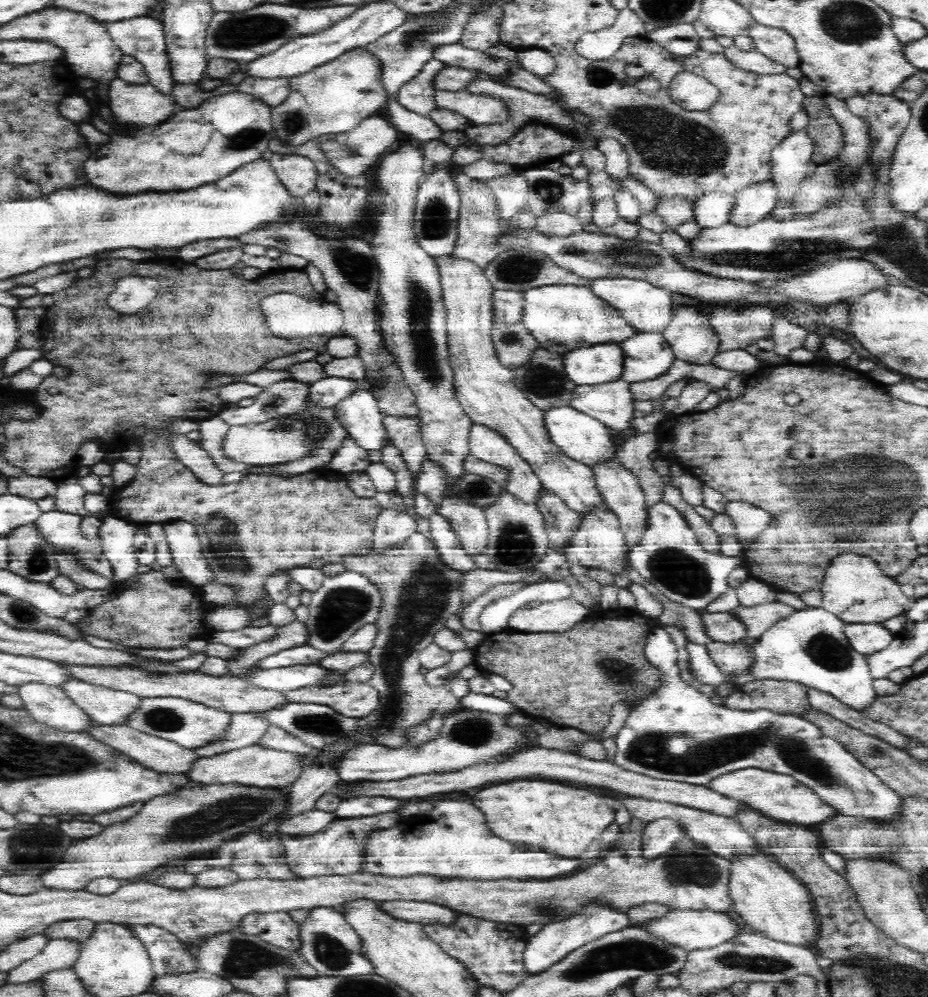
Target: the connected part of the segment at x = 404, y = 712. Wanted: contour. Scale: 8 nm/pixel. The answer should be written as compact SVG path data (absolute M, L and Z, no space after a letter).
M420 533L412 535L403 547L395 551L388 551L383 555L378 555L371 551L363 557L348 557L343 564L348 571L357 572L380 591L380 612L376 618L376 636L372 648L369 650L369 661L375 668L375 673L369 680L373 688L380 692L380 705L374 712L370 712L362 719L364 724L370 725L376 729L378 733L378 744L398 748L409 744L405 742L404 732L412 726L421 724L426 721L432 712L437 712L441 717L450 712L455 712L460 705L459 699L450 691L452 680L457 677L458 672L454 673L451 678L448 678L441 685L430 686L424 680L424 674L420 673L421 660L419 654L428 646L431 645L435 632L438 632L444 626L457 630L465 640L468 640L468 646L475 648L480 644L480 637L477 637L476 632L466 630L463 627L463 612L464 609L471 607L471 604L477 599L485 595L490 588L494 586L512 584L513 582L526 582L528 584L539 583L544 580L543 575L548 573L559 573L563 575L564 580L571 586L572 598L577 600L582 606L595 611L597 598L590 595L585 587L573 578L574 575L569 573L568 563L564 563L563 551L548 551L548 554L539 560L533 567L525 571L504 572L503 570L488 570L488 569L472 569L462 574L448 569L438 557L438 552L434 549L434 545L430 540L423 537Z

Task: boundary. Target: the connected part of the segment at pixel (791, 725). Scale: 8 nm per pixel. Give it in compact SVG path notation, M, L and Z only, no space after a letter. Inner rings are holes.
M657 627L648 635L644 645L644 657L648 664L658 669L660 684L633 706L624 727L618 732L618 749L613 761L617 766L658 780L705 787L718 776L730 775L748 768L763 769L796 777L796 780L814 788L824 802L835 806L842 815L886 818L896 814L900 806L900 794L856 759L840 741L824 735L820 728L807 719L776 715L768 710L729 710L722 705L712 704L708 694L698 692L692 685L686 685L678 667L676 645L664 627Z

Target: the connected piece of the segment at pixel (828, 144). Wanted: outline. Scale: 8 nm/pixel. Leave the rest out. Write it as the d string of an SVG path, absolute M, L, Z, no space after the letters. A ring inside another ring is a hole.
M823 96L805 97L803 108L811 120L807 126L807 135L815 147L812 162L817 166L838 160L845 147L843 128L826 107Z

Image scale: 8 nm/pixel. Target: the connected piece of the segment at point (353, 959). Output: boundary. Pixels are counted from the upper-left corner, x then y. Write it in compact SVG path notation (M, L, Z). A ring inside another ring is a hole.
M315 907L301 928L301 950L304 958L324 978L352 978L377 974L377 966L363 949L363 937L346 917L328 907Z

